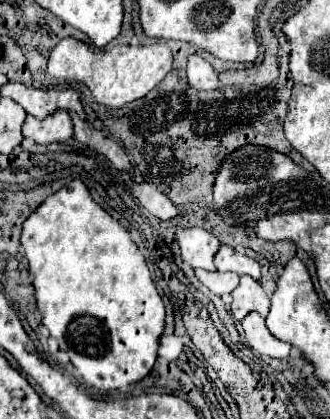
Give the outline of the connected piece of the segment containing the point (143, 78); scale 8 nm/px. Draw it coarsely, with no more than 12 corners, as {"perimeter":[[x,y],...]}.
{"perimeter":[[65,37],[47,73],[81,81],[109,109],[171,71],[165,43],[95,51]]}

